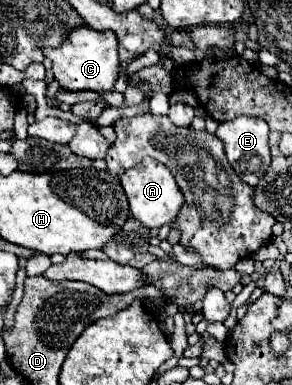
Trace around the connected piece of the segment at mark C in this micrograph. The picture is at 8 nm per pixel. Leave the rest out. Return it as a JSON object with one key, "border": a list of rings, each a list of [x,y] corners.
{"border":[[[81,27],[75,29],[73,35],[67,37],[67,41],[57,47],[45,47],[45,57],[51,59],[53,63],[53,73],[55,73],[55,81],[61,85],[61,89],[65,91],[113,91],[115,81],[119,77],[119,69],[121,69],[121,61],[119,61],[119,53],[117,53],[117,37],[113,31],[93,31],[89,27]]]}

